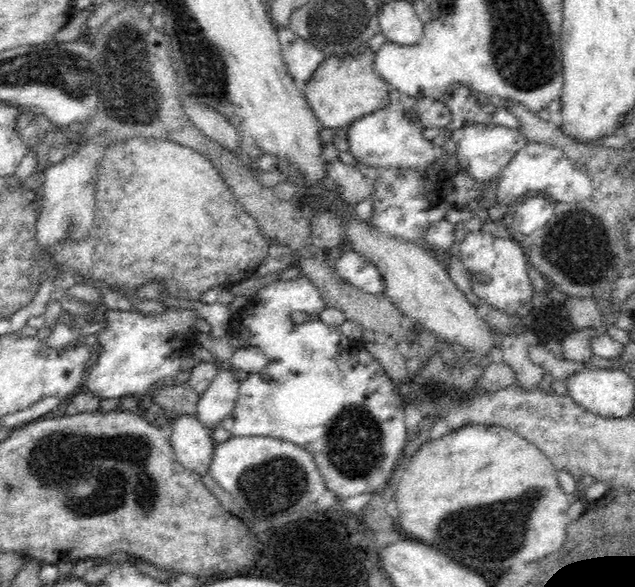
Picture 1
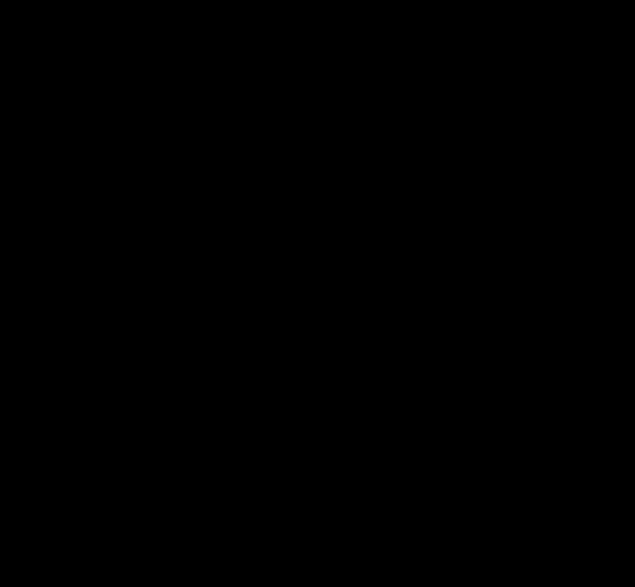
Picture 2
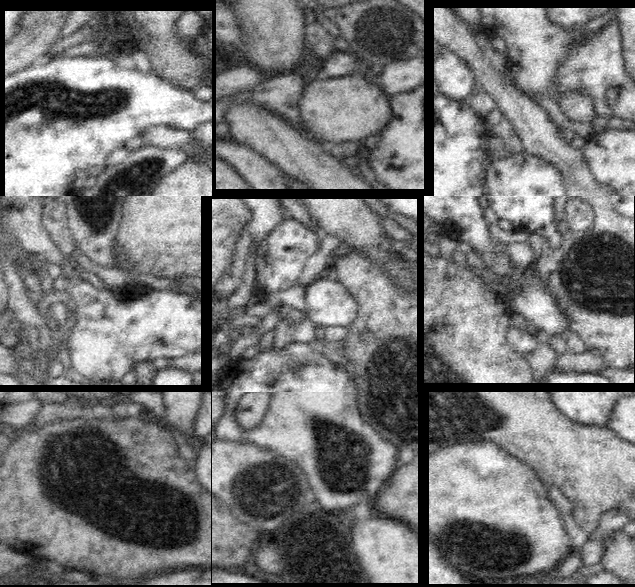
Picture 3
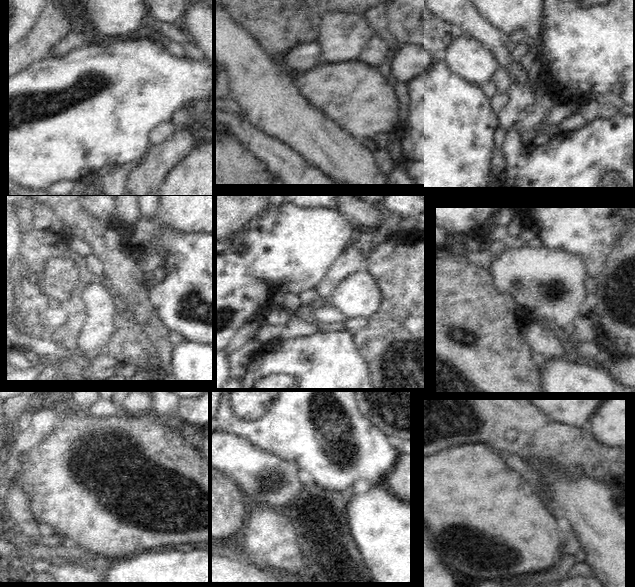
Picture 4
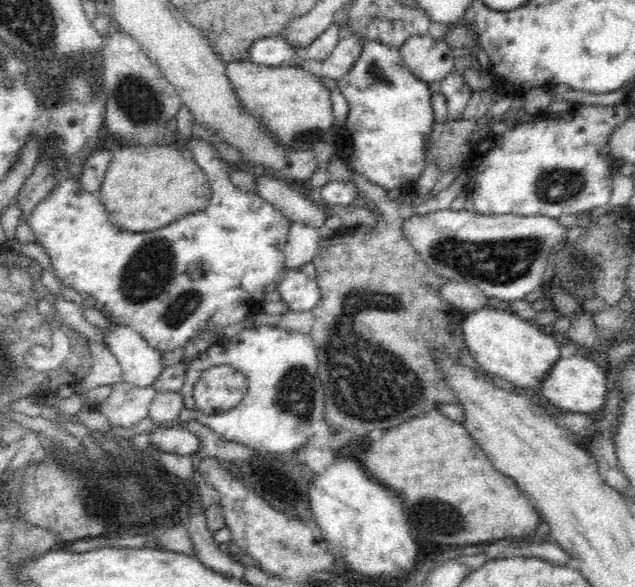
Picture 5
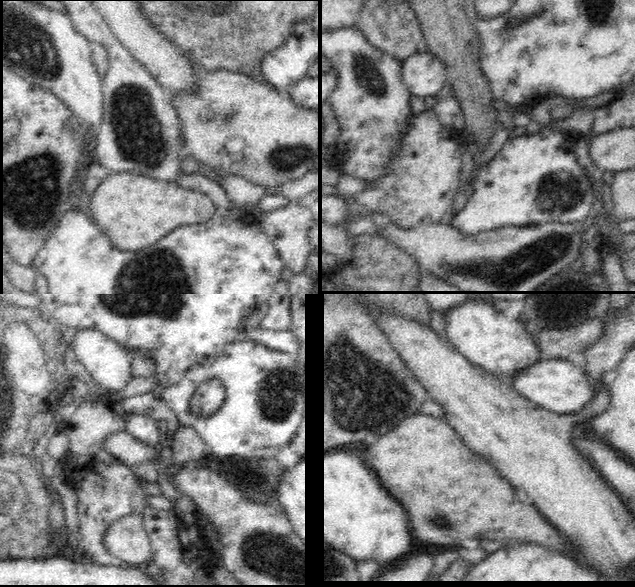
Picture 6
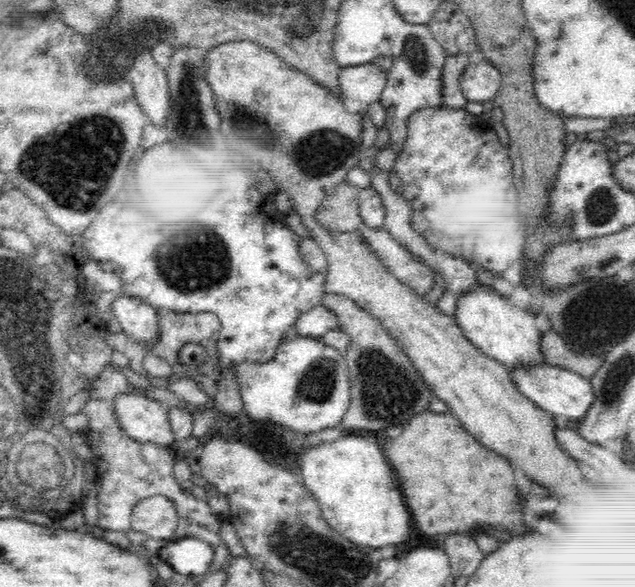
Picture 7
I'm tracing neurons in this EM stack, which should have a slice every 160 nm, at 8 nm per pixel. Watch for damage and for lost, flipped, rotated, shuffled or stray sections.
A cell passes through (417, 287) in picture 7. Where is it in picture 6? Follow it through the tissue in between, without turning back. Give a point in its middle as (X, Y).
(330, 240)

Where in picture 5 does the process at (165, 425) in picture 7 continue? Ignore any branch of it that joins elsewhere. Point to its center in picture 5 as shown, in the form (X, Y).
(177, 441)

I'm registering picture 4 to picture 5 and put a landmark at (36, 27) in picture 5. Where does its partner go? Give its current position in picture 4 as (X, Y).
(100, 32)

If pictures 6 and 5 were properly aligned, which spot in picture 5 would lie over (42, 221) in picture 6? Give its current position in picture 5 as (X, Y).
(47, 203)

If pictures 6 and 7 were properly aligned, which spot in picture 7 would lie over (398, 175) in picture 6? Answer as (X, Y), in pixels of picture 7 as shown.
(442, 172)

